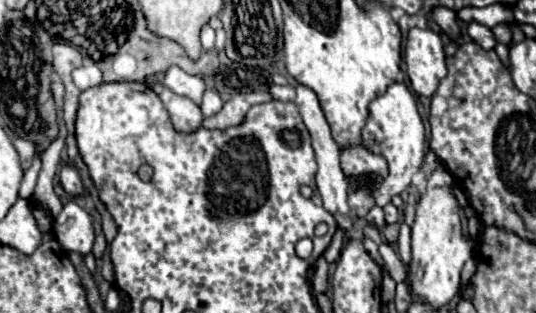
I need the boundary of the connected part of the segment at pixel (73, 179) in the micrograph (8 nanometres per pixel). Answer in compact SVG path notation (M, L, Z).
M62 167L60 171L60 185L66 193L74 195L74 197L82 197L86 193L84 185L82 185L82 179L78 175L78 171L74 167Z

